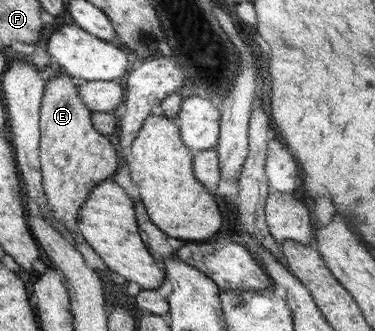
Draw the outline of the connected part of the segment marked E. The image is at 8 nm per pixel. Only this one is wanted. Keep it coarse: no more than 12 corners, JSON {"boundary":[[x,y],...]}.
{"boundary":[[73,77],[45,85],[39,161],[53,217],[80,244],[91,191],[117,149],[93,126]]}

